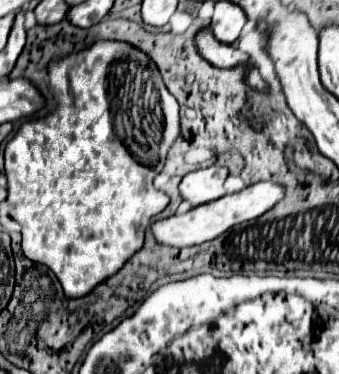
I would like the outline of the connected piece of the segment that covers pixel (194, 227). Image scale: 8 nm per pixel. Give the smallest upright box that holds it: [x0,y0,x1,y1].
[150,182,284,248]

